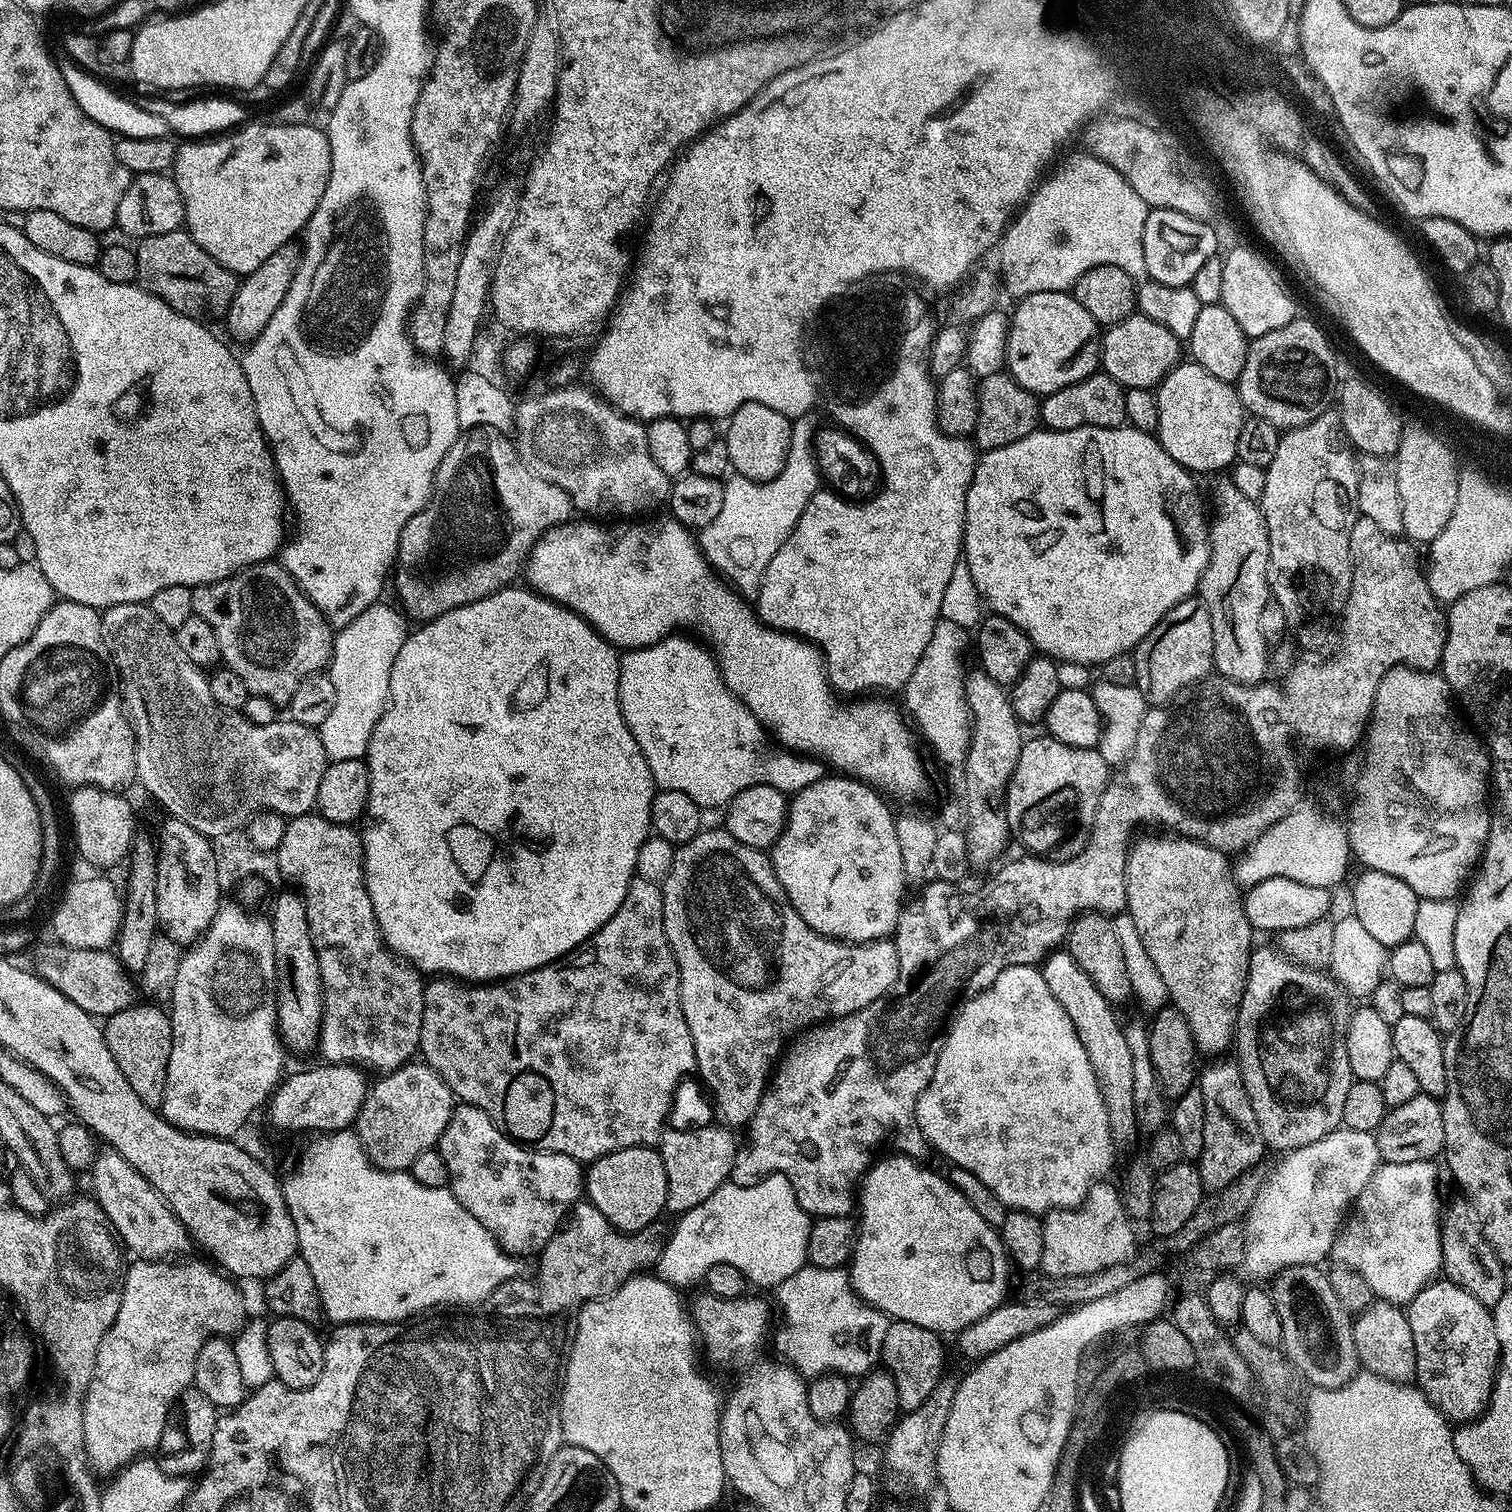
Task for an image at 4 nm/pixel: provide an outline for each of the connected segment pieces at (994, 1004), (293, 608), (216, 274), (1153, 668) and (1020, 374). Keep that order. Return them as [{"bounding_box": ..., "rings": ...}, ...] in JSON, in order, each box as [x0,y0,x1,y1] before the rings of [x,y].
[{"bounding_box":[916,962,1114,1214],"rings":[[[1014,962],[1009,968],[1002,970],[1002,974],[994,978],[992,985],[981,990],[974,999],[963,1001],[944,1037],[934,1074],[916,1103],[916,1121],[929,1145],[935,1151],[937,1148],[949,1160],[949,1165],[970,1170],[970,1174],[982,1178],[982,1182],[986,1182],[986,1186],[990,1186],[990,1190],[998,1194],[1005,1208],[1017,1212],[1043,1214],[1054,1208],[1079,1205],[1088,1187],[1107,1177],[1104,1175],[1112,1164],[1114,1145],[1112,1136],[1108,1133],[1106,1108],[1098,1090],[1098,1082],[1094,1078],[1094,1070],[1090,1066],[1090,1058],[1086,1058],[1086,1050],[1082,1042],[1078,1042],[1078,1034],[1074,1030],[1074,1022],[1070,1022],[1070,1014],[1066,1014],[1066,1010],[1058,1006],[1058,998],[1050,994],[1050,986],[1046,986],[1043,971],[1023,962]]]},{"bounding_box":[192,562,333,706],"rings":[[[279,562],[253,564],[212,584],[198,584],[192,588],[192,611],[206,618],[216,628],[221,661],[246,682],[249,693],[266,698],[277,706],[286,706],[298,690],[302,678],[327,669],[332,658],[333,625],[310,602],[308,595],[299,588],[296,580]]]},{"bounding_box":[134,231,238,322],"rings":[[[187,231],[146,236],[137,244],[140,245],[135,245],[134,251],[138,262],[136,279],[139,287],[191,320],[212,322],[208,320],[227,317],[238,287],[237,273],[210,258],[210,254],[206,254],[206,250],[202,250],[202,246],[198,246]]]},{"bounding_box":[1131,594,1214,706],"rings":[[[1193,594],[1179,600],[1150,630],[1150,634],[1146,634],[1146,638],[1136,645],[1131,653],[1135,686],[1149,705],[1163,706],[1213,671],[1213,654],[1214,634],[1210,626],[1210,610],[1206,610],[1199,595]]]},{"bounding_box":[1007,292,1102,394],"rings":[[[1065,292],[1030,294],[1021,299],[1010,316],[1008,329],[1007,371],[1023,388],[1037,394],[1056,392],[1059,388],[1082,382],[1091,376],[1102,364],[1102,328],[1096,319],[1076,300],[1075,295]]]}]

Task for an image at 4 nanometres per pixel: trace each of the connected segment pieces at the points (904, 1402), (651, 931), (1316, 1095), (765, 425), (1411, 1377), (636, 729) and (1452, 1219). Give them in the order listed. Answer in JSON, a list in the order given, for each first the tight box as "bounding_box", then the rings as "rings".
[{"bounding_box":[880,1320,945,1413],"rings":[[[892,1320],[889,1323],[880,1354],[883,1367],[894,1378],[894,1386],[898,1386],[901,1413],[918,1410],[918,1406],[930,1398],[930,1390],[934,1390],[941,1376],[945,1375],[944,1344],[940,1340],[943,1340],[941,1333],[931,1332],[926,1326],[918,1326],[914,1322]]]},{"bounding_box":[418,874,696,1162],"rings":[[[643,874],[637,875],[624,889],[622,902],[616,905],[608,919],[591,936],[565,956],[559,956],[541,968],[529,968],[507,980],[480,982],[475,986],[452,978],[436,978],[433,981],[433,984],[428,982],[424,986],[422,1034],[418,1052],[423,1063],[439,1074],[442,1082],[446,1082],[457,1101],[481,1108],[513,1140],[525,1146],[535,1146],[542,1152],[566,1154],[581,1162],[591,1162],[623,1148],[659,1145],[676,1088],[685,1077],[696,1072],[696,1055],[694,1042],[690,1038],[690,1026],[686,1026],[686,1018],[682,1014],[680,971],[666,938],[664,893],[657,881],[655,884]]]},{"bounding_box":[1234,946,1354,1154],"rings":[[[1269,946],[1269,948],[1257,947],[1253,951],[1252,958],[1248,961],[1248,977],[1244,983],[1244,993],[1238,1010],[1238,1018],[1236,1019],[1234,1053],[1236,1052],[1237,1057],[1235,1056],[1235,1059],[1240,1065],[1240,1073],[1242,1074],[1242,1082],[1246,1086],[1246,1094],[1250,1098],[1250,1106],[1254,1106],[1254,1118],[1258,1118],[1258,1130],[1269,1149],[1277,1148],[1280,1154],[1287,1154],[1293,1152],[1295,1148],[1310,1146],[1310,1142],[1318,1142],[1324,1136],[1328,1136],[1341,1127],[1342,1106],[1346,1103],[1346,1093],[1350,1091],[1354,1079],[1350,1070],[1350,1058],[1346,1054],[1346,1042],[1344,1041],[1350,1015],[1348,1003],[1350,1003],[1348,993],[1332,979],[1327,971],[1298,965],[1280,955],[1279,951],[1272,946]]]},{"bounding_box":[723,402,792,480],"rings":[[[746,402],[727,421],[728,433],[723,433],[723,440],[730,450],[731,471],[738,476],[751,480],[772,480],[784,468],[788,460],[792,431],[789,417],[778,414],[778,410],[770,410],[770,406],[762,406],[758,402]]]},{"bounding_box":[1352,1299,1415,1385],"rings":[[[1377,1299],[1365,1312],[1355,1317],[1352,1329],[1363,1371],[1373,1372],[1378,1378],[1386,1378],[1395,1384],[1411,1385],[1415,1381],[1414,1334],[1410,1334],[1408,1313],[1401,1305]]]},{"bounding_box":[618,634,826,810],"rings":[[[673,634],[645,648],[634,648],[625,651],[620,657],[618,694],[620,695],[622,718],[626,722],[630,734],[634,734],[634,738],[642,750],[642,754],[650,768],[652,780],[656,784],[657,789],[682,790],[682,794],[690,794],[690,798],[694,798],[694,802],[701,810],[708,810],[708,808],[717,808],[717,810],[720,810],[729,804],[739,792],[746,790],[750,786],[769,784],[770,786],[774,786],[774,790],[778,790],[779,792],[795,794],[803,790],[806,786],[810,786],[814,782],[824,779],[826,768],[821,761],[815,758],[801,758],[797,753],[791,750],[785,750],[780,746],[771,748],[771,746],[768,745],[769,737],[766,735],[766,729],[764,725],[761,724],[760,719],[758,719],[748,707],[740,703],[740,699],[725,686],[724,679],[720,676],[720,668],[717,666],[716,658],[712,655],[711,651],[709,651],[703,643],[700,643],[700,645],[695,644],[695,642],[700,643],[695,639],[689,638],[687,635]]]},{"bounding_box":[1440,1203,1510,1310],"rings":[[[1471,1203],[1447,1205],[1440,1225],[1440,1241],[1442,1242],[1442,1269],[1443,1279],[1451,1284],[1462,1286],[1466,1294],[1474,1294],[1482,1306],[1490,1310],[1498,1306],[1502,1294],[1510,1286],[1506,1273],[1506,1265],[1500,1261],[1498,1254],[1486,1242],[1486,1234],[1482,1221],[1473,1210]]]}]

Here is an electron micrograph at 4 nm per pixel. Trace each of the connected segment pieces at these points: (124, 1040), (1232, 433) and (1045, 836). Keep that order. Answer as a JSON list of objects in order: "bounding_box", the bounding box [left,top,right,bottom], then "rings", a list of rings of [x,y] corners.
[{"bounding_box":[103,1002,172,1109],"rings":[[[137,1002],[131,1008],[122,1010],[118,1014],[107,1017],[103,1021],[104,1037],[106,1046],[110,1048],[110,1054],[114,1054],[114,1062],[118,1062],[118,1070],[122,1070],[126,1082],[130,1082],[134,1094],[146,1102],[146,1106],[159,1109],[164,1097],[164,1087],[166,1086],[166,1066],[170,1062],[170,1046],[172,1045],[172,1022],[167,1011],[155,1008],[152,1004]]]},{"bounding_box":[1155,362,1246,474],"rings":[[[1181,362],[1160,381],[1155,394],[1158,402],[1156,432],[1161,446],[1174,462],[1199,474],[1220,472],[1236,460],[1238,434],[1242,434],[1246,413],[1239,391],[1229,381],[1214,378],[1214,374],[1194,362]]]},{"bounding_box":[1004,734,1110,854],"rings":[[[1041,734],[1031,740],[1025,739],[1022,750],[1018,754],[1018,762],[1016,763],[1016,772],[1010,778],[1008,783],[1008,794],[1004,797],[1004,809],[1008,815],[1008,831],[1013,837],[1016,836],[1025,844],[1027,851],[1032,854],[1048,854],[1051,848],[1056,848],[1071,832],[1076,832],[1080,827],[1088,826],[1092,823],[1095,811],[1098,810],[1099,799],[1102,798],[1104,787],[1107,786],[1110,777],[1110,765],[1103,760],[1102,754],[1096,748],[1075,748],[1074,746],[1066,746],[1066,742],[1058,742],[1053,736]]]}]

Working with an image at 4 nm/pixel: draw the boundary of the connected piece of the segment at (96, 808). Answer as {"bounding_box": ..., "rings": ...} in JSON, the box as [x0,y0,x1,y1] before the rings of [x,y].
{"bounding_box":[66,787,137,870],"rings":[[[77,787],[72,792],[75,800],[66,800],[67,812],[76,813],[73,824],[76,848],[80,856],[96,870],[123,865],[131,853],[132,841],[137,835],[136,816],[132,813],[132,804],[127,795],[118,792],[104,792],[101,788]]]}

